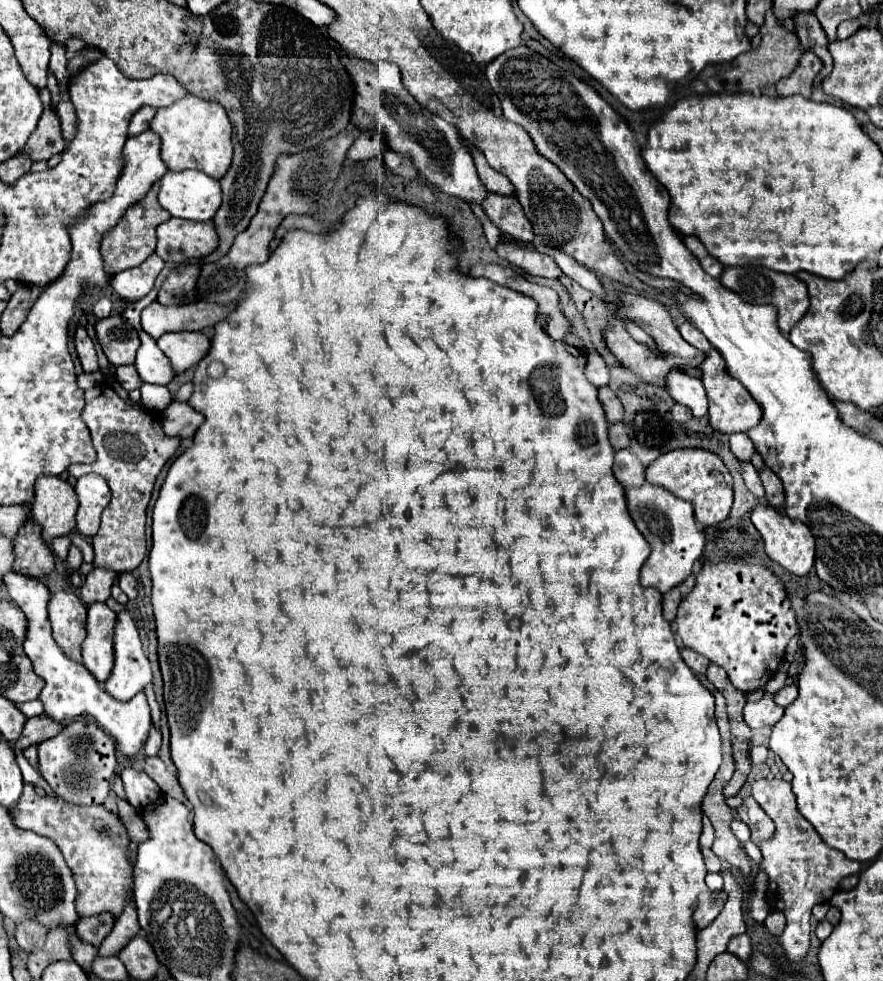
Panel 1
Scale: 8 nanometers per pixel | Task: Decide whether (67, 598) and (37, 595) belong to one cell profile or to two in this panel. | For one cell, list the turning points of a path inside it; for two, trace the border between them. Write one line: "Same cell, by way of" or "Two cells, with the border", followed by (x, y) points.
Two cells, with the border (51, 593), (47, 611), (51, 622), (52, 636), (56, 644), (72, 660), (82, 663)

